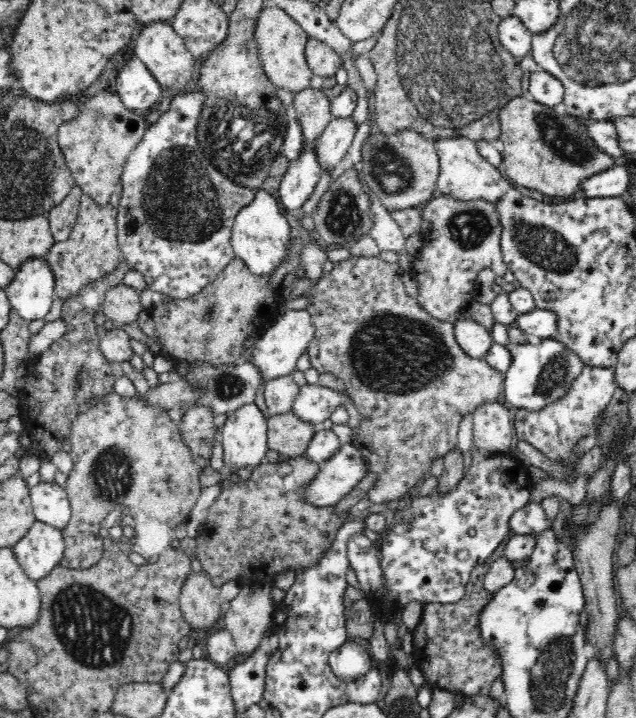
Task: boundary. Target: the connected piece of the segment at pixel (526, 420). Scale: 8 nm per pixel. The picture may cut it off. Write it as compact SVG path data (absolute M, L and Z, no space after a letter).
M584 365L574 380L567 386L565 395L553 400L537 411L518 409L512 420L517 441L534 446L552 465L563 470L576 469L582 456L576 452L576 446L596 429L598 416L606 410L618 388L613 367L595 367Z

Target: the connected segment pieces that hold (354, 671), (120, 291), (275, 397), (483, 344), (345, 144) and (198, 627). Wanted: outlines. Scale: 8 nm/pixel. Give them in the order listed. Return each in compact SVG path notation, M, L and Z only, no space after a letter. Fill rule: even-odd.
M351 639L330 654L329 663L339 679L351 682L371 669L372 654L364 642Z
M125 283L115 284L104 295L101 310L106 318L113 320L117 328L120 324L134 322L143 309L138 299L139 292Z
M291 375L280 376L266 382L264 395L269 414L291 412L291 406L300 387Z
M459 318L453 323L454 338L460 348L474 359L482 359L490 348L488 330L473 319Z
M353 115L332 116L326 128L316 140L316 146L314 146L314 151L318 155L318 161L320 161L322 168L332 169L335 164L338 164L344 158L352 140L354 140L356 130L357 126Z
M203 569L194 570L185 577L179 594L179 606L195 633L212 626L224 612L222 600L220 600L220 588L214 586L212 579Z

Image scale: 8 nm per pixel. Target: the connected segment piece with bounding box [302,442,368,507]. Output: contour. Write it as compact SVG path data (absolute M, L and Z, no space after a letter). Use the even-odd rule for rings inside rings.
M346 442L320 466L318 477L310 480L302 494L302 501L312 507L334 507L368 474L362 453Z

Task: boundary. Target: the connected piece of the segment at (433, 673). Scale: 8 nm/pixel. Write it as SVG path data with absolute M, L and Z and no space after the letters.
M479 565L470 576L464 598L455 603L424 605L420 624L413 634L413 653L415 666L427 680L427 684L466 696L487 696L490 687L501 677L502 667L498 657L489 646L481 641L477 629L478 615L482 607L491 599L482 588L482 579L490 566Z

